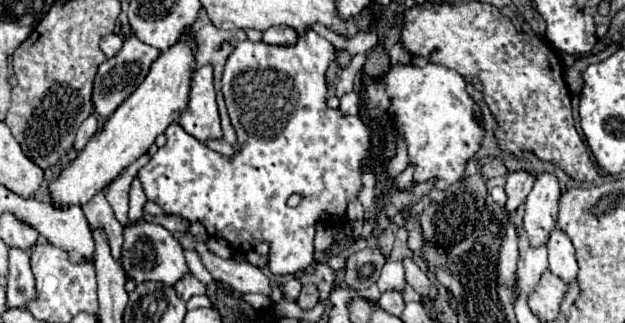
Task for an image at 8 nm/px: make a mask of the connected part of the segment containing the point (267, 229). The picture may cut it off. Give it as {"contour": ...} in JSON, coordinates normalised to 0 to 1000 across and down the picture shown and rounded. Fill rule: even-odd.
{"contour":[[[491,96],[478,115],[478,127],[469,146],[440,146],[440,139],[427,139],[421,127],[405,133],[405,127],[389,127],[376,146],[376,158],[366,170],[360,220],[357,220],[357,294],[360,294],[360,325],[370,362],[370,387],[376,393],[379,412],[379,443],[382,443],[382,467],[370,486],[363,486],[350,471],[334,461],[325,440],[317,437],[302,412],[290,406],[290,393],[277,393],[270,387],[270,399],[264,406],[267,443],[261,455],[254,455],[254,467],[242,486],[242,498],[222,523],[222,554],[229,536],[229,591],[235,604],[238,622],[248,622],[267,666],[286,666],[293,678],[299,678],[302,690],[318,684],[331,721],[338,734],[350,734],[360,740],[373,771],[379,777],[405,777],[411,759],[418,759],[421,746],[430,752],[430,808],[427,827],[434,833],[434,845],[440,851],[469,851],[475,839],[488,839],[498,814],[501,814],[501,734],[504,734],[504,703],[507,690],[520,690],[520,697],[536,697],[530,678],[523,672],[552,672],[555,635],[562,622],[568,622],[581,585],[578,567],[578,536],[584,523],[584,505],[590,492],[594,474],[594,393],[581,362],[565,362],[565,356],[552,356],[542,337],[530,337],[520,319],[520,220],[526,207],[526,195],[536,183],[536,146],[517,121],[514,108]],[[466,598],[482,598],[485,622],[478,641],[462,641],[459,616]]]}

